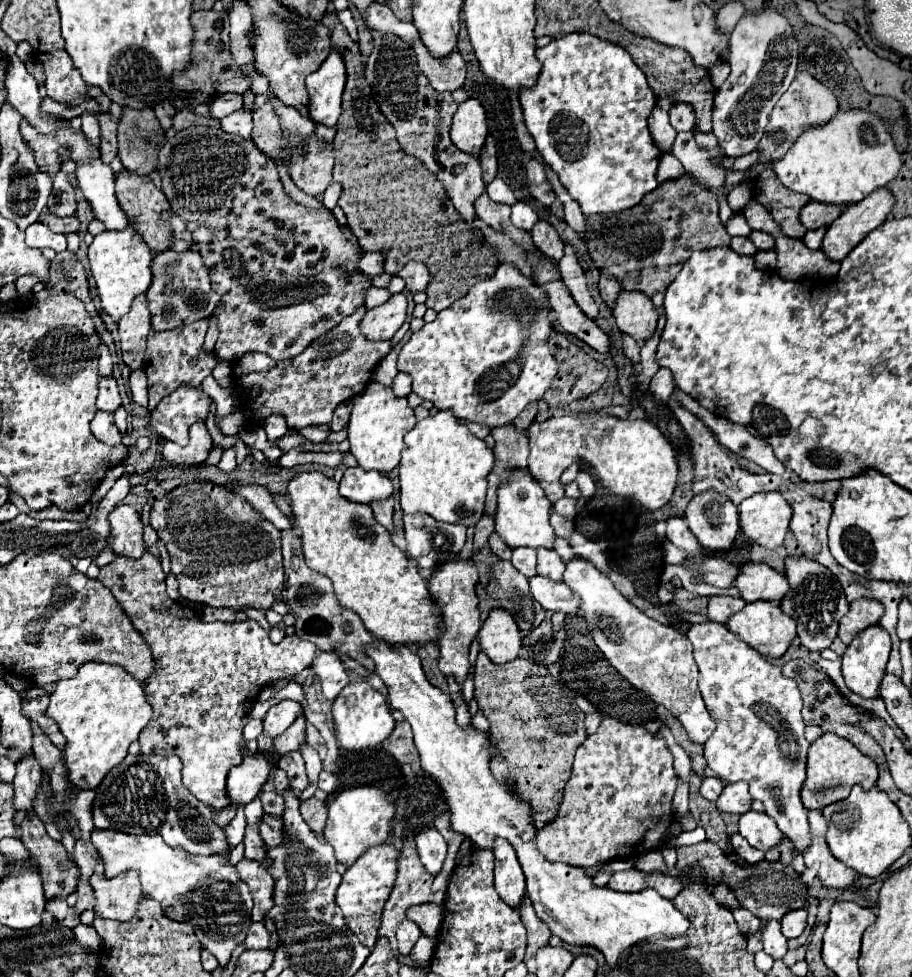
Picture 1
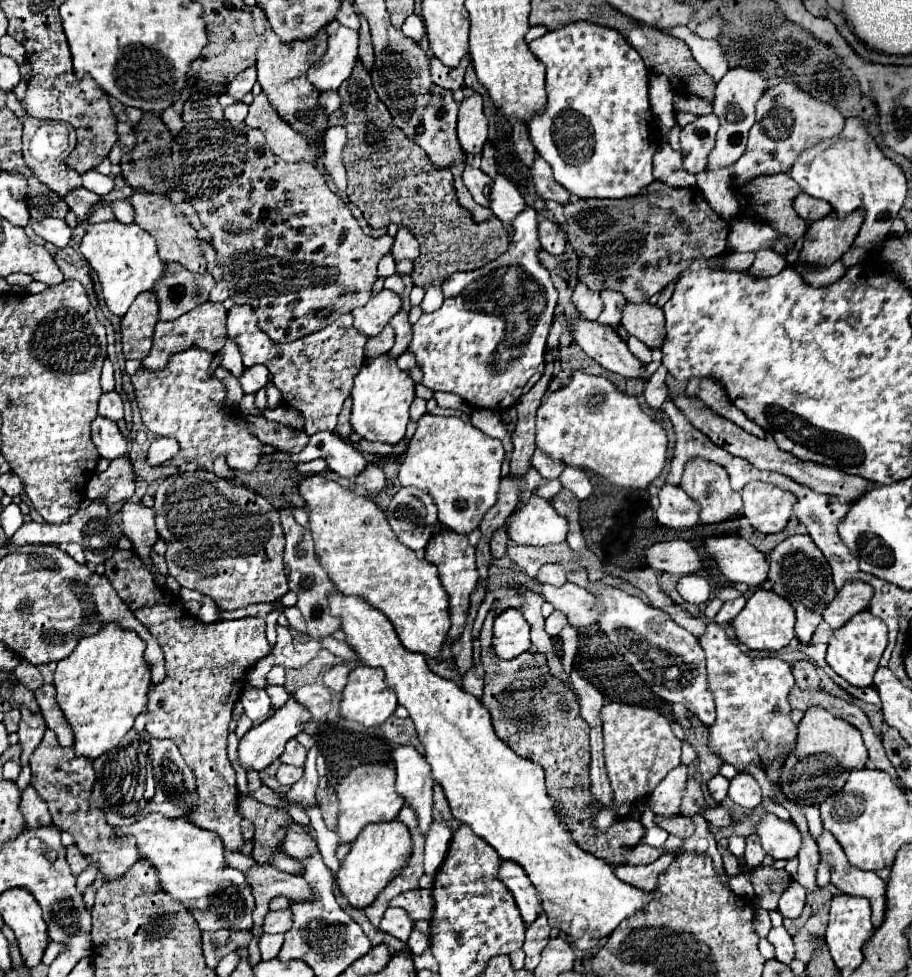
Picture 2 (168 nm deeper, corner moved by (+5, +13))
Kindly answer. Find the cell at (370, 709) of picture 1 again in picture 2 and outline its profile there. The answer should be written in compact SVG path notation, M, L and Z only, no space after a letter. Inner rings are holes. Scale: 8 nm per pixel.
M358 665L350 671L348 683L340 697L340 717L364 727L382 725L396 709L398 701L384 687L384 671Z

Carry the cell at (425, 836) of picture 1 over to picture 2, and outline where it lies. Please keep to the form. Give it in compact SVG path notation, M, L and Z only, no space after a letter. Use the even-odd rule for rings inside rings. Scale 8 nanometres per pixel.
M394 747L394 763L396 763L396 791L404 797L404 803L416 813L418 831L422 837L428 835L434 819L432 819L432 777L428 771L428 763L414 747Z

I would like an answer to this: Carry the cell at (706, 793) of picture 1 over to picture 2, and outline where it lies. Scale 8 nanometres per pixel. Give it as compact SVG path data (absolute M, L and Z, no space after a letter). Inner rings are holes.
M722 775L712 777L712 779L708 781L708 791L710 791L712 799L722 801L722 799L726 797L726 793L728 793L728 779L724 779Z

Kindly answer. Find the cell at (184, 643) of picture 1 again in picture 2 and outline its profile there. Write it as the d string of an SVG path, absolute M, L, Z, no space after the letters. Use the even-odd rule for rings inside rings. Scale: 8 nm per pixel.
M114 551L112 559L104 563L106 567L106 577L110 579L112 587L118 591L118 595L124 601L134 601L132 603L132 613L140 623L152 631L152 635L158 639L164 659L166 659L166 677L158 683L152 685L148 691L148 707L146 707L146 731L152 737L158 739L170 739L178 745L186 765L194 771L196 775L196 785L198 785L198 795L200 795L200 811L192 815L192 823L214 831L220 835L222 843L228 849L242 849L244 839L240 837L240 815L236 811L238 805L238 791L236 791L236 775L232 769L232 763L228 761L226 755L226 737L228 737L228 725L232 719L232 709L234 703L240 699L244 683L248 679L248 669L262 657L266 657L272 647L266 639L266 623L262 617L242 617L234 621L214 621L214 623L204 623L190 615L184 607L180 607L178 597L172 595L166 587L156 585L152 565L146 565L134 551Z

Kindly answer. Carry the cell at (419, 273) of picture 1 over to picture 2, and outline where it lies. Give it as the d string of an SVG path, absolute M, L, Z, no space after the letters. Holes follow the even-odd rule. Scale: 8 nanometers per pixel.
M400 227L400 229L398 229L398 235L396 235L396 239L394 239L392 253L394 253L394 259L396 259L396 261L402 261L402 259L414 261L414 259L420 255L420 251L418 251L418 241L414 239L414 235L412 235L406 227Z

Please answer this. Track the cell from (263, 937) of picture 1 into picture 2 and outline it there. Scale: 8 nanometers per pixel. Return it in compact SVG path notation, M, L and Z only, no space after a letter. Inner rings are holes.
M270 911L264 917L264 925L262 931L264 933L284 933L288 931L288 927L292 927L292 915L290 911Z

